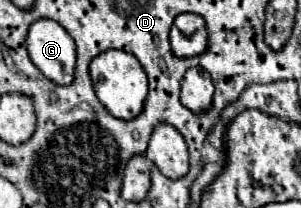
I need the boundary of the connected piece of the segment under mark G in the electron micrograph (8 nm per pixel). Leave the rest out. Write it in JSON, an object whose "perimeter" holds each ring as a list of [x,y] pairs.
{"perimeter":[[[35,20],[27,34],[31,62],[55,84],[71,84],[75,68],[75,42],[55,20]]]}

